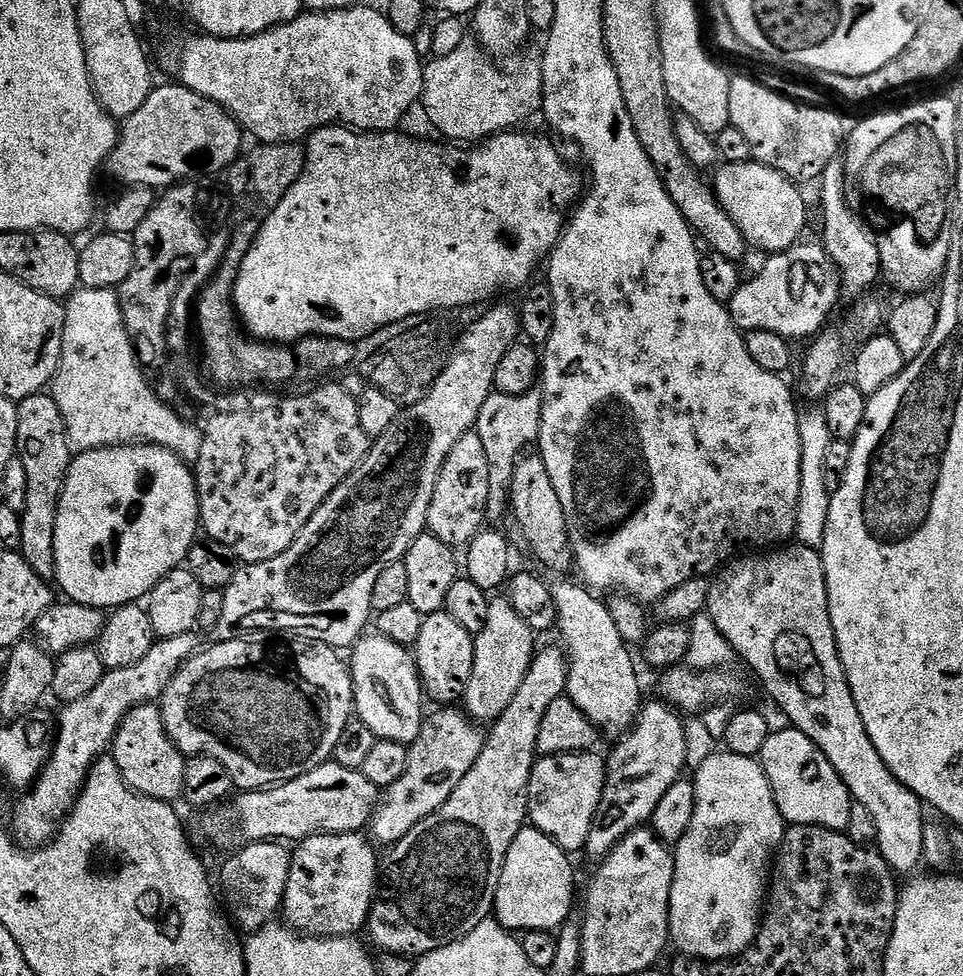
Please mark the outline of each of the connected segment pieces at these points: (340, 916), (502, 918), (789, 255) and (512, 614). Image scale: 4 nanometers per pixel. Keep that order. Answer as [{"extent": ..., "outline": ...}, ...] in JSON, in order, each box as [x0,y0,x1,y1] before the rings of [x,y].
[{"extent":[282,832,378,937],"outline":[[[343,832],[311,836],[295,848],[282,905],[287,927],[305,936],[355,937],[356,931],[367,925],[378,892],[378,856],[376,860],[373,841],[360,832]]]},{"extent":[494,826,576,934],"outline":[[[526,826],[514,838],[502,866],[496,891],[494,918],[513,934],[532,931],[555,933],[569,923],[576,876],[572,873],[573,857],[538,829]]]},{"extent":[726,242,842,342],"outline":[[[797,242],[793,248],[769,255],[760,273],[753,280],[745,279],[738,294],[728,301],[726,307],[741,332],[768,330],[784,340],[797,342],[819,337],[825,331],[824,323],[840,304],[842,281],[823,243],[804,243]]]},{"extent":[462,599,538,723],"outline":[[[493,599],[486,626],[475,633],[474,670],[462,697],[465,713],[477,723],[492,723],[505,712],[514,700],[518,688],[522,686],[527,671],[530,670],[534,655],[538,651],[537,637],[532,628],[515,612],[507,599]]]}]

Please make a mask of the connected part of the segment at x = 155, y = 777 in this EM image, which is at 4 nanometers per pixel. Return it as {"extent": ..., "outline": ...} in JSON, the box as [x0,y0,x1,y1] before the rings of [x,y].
{"extent":[110,703,186,801],"outline":[[[155,703],[140,704],[121,722],[116,737],[112,740],[110,755],[128,787],[138,794],[155,800],[179,801],[184,794],[186,757],[168,737],[164,719]]]}

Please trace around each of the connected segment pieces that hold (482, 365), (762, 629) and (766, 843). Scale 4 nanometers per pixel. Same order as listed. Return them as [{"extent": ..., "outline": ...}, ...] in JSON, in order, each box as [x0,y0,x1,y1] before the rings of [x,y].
[{"extent":[216,304,521,650],"outline":[[[500,304],[497,308],[492,308],[485,314],[481,320],[476,320],[464,332],[464,337],[459,337],[458,348],[455,355],[445,364],[440,376],[432,383],[431,388],[423,393],[424,396],[417,404],[412,404],[408,409],[406,407],[399,413],[399,416],[393,425],[390,426],[385,433],[375,437],[374,443],[369,447],[366,458],[350,473],[344,481],[337,486],[330,494],[330,498],[326,498],[326,502],[322,502],[322,506],[314,514],[314,518],[310,518],[310,522],[306,522],[306,526],[298,534],[298,538],[286,549],[282,554],[278,554],[278,558],[270,558],[266,562],[258,562],[257,564],[246,564],[237,567],[233,580],[230,581],[227,588],[222,592],[224,597],[224,605],[220,608],[220,617],[216,620],[216,636],[217,641],[230,640],[239,637],[241,634],[291,634],[300,636],[304,640],[317,640],[323,644],[329,644],[331,648],[337,650],[348,650],[355,645],[356,641],[365,635],[364,627],[368,624],[368,619],[374,616],[372,611],[372,603],[370,598],[374,595],[374,582],[378,582],[378,574],[382,574],[382,570],[386,570],[386,566],[390,566],[394,562],[404,560],[411,544],[415,542],[420,535],[426,532],[428,526],[428,511],[430,510],[430,498],[434,498],[434,486],[440,477],[442,466],[446,462],[446,458],[450,454],[450,450],[454,450],[454,446],[459,442],[465,434],[473,431],[476,427],[476,419],[482,410],[482,406],[486,406],[486,398],[490,398],[496,386],[496,375],[498,374],[498,362],[502,362],[502,358],[506,354],[506,350],[510,350],[512,345],[517,343],[518,337],[521,335],[520,321],[518,312],[515,307],[507,308],[506,305]]]},{"extent":[706,546,925,873],"outline":[[[780,546],[763,554],[748,554],[745,560],[733,559],[719,569],[718,575],[711,581],[706,614],[714,626],[718,626],[722,638],[732,647],[733,653],[737,657],[741,656],[756,671],[757,678],[764,683],[773,702],[788,715],[787,723],[816,743],[818,750],[826,754],[830,766],[838,770],[853,801],[866,806],[867,813],[874,818],[877,826],[875,847],[893,873],[915,873],[915,868],[921,866],[924,859],[925,805],[909,788],[902,786],[898,778],[894,778],[886,762],[882,762],[878,750],[874,750],[874,742],[870,742],[866,726],[862,726],[862,714],[858,714],[858,706],[854,706],[854,694],[850,694],[834,638],[834,626],[830,622],[824,559],[817,549],[792,547]]]},{"extent":[668,750,786,960],"outline":[[[716,750],[712,756],[702,762],[700,768],[695,769],[694,783],[696,797],[694,798],[694,818],[690,818],[690,826],[681,840],[674,845],[676,857],[676,869],[674,870],[674,882],[670,890],[670,910],[668,911],[668,934],[671,943],[676,944],[676,952],[685,956],[692,956],[695,960],[734,960],[741,956],[746,949],[752,947],[756,941],[756,933],[759,932],[762,923],[762,913],[766,907],[766,897],[770,891],[770,869],[774,864],[780,844],[784,841],[786,822],[774,802],[774,794],[770,790],[770,782],[766,778],[764,768],[759,759],[742,754],[734,754],[727,750]]]}]

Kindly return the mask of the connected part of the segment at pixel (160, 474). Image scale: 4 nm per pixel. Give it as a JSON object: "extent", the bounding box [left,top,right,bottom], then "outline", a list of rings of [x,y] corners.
{"extent":[54,444,200,610],"outline":[[[124,444],[121,448],[99,448],[89,452],[81,452],[73,459],[68,468],[68,477],[64,479],[64,489],[58,502],[58,514],[54,526],[54,562],[56,563],[55,583],[65,592],[67,599],[74,604],[99,608],[101,610],[115,610],[125,604],[135,604],[143,601],[175,568],[181,567],[188,559],[188,552],[198,540],[200,527],[200,503],[193,469],[179,454],[166,450],[157,444]]]}

